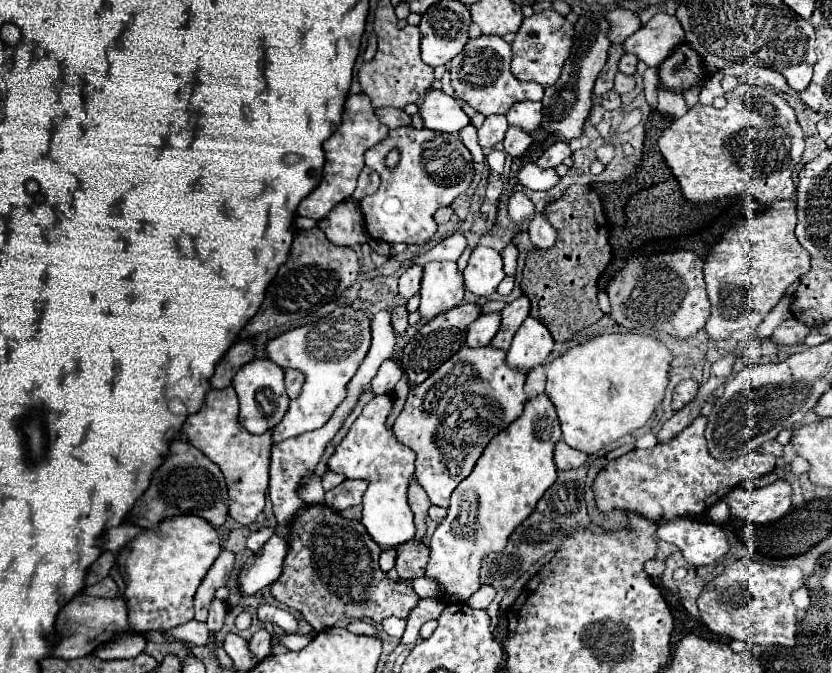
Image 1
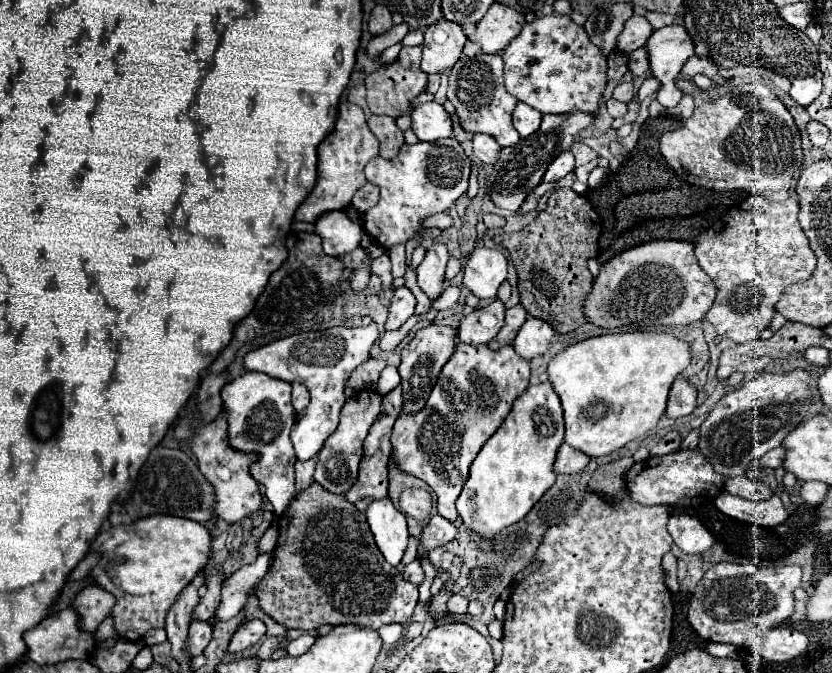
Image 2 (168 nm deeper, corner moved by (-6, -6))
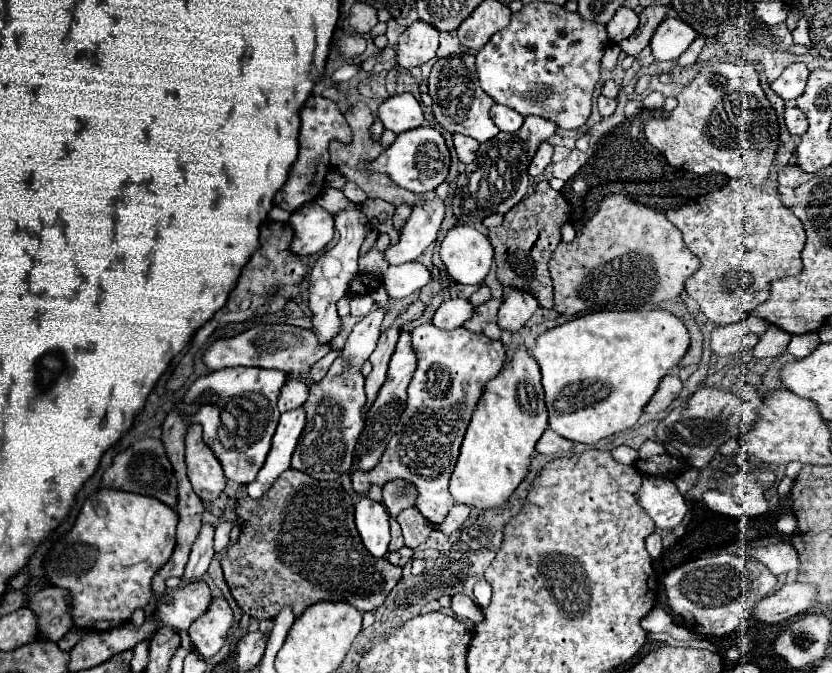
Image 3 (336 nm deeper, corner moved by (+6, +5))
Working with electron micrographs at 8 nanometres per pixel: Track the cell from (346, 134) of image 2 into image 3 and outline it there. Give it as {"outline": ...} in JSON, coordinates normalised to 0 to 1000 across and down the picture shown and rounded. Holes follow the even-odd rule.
{"outline":[[[374,143],[362,166],[362,196],[359,196],[359,232],[347,256],[347,267],[331,288],[331,303],[345,315],[355,315],[367,300],[379,297],[391,279],[391,259],[395,253],[395,211],[407,208],[412,214],[422,214],[424,196],[410,169],[407,158],[388,143]]]}

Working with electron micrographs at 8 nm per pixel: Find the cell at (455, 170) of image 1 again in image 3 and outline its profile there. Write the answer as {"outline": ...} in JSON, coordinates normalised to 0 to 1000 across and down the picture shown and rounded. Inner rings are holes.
{"outline":[[[506,187],[494,196],[477,199],[475,211],[465,223],[460,223],[451,238],[436,241],[434,253],[465,259],[472,267],[472,273],[477,273],[480,279],[494,282],[499,288],[511,288],[516,282],[523,282],[530,270],[535,270],[540,259],[540,247],[542,247],[542,232],[530,196],[518,187]]]}

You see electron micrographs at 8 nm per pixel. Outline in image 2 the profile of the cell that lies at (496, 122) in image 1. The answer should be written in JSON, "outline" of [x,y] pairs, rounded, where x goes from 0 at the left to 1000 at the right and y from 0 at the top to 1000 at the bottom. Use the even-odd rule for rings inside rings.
{"outline":[[[571,201],[571,204],[566,207],[566,212],[569,212],[569,230],[571,230],[578,242],[585,242],[585,245],[597,242],[602,218],[595,212],[593,204],[588,204],[588,201]]]}

